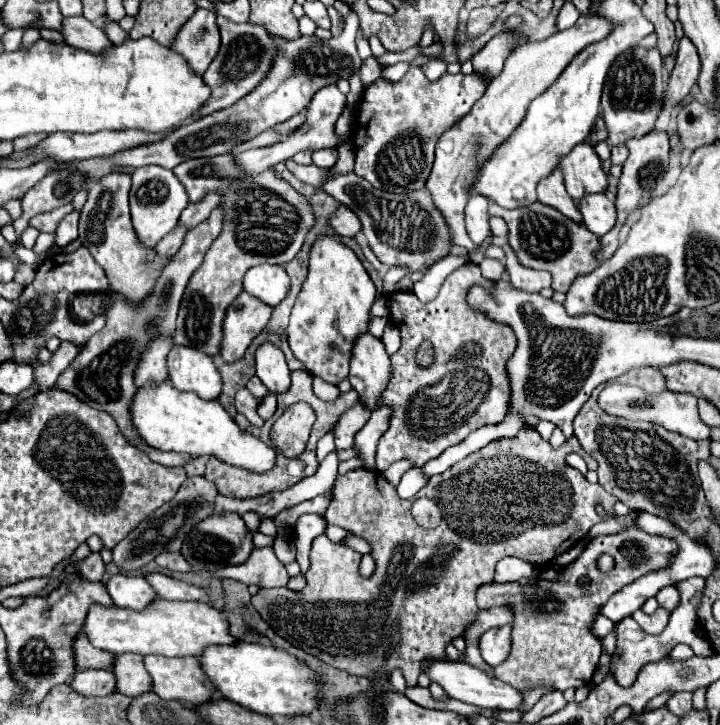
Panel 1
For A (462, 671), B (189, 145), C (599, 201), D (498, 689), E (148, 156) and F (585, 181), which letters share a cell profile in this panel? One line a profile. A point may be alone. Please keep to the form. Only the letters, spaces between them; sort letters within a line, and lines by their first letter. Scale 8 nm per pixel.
A D
B E
C
F

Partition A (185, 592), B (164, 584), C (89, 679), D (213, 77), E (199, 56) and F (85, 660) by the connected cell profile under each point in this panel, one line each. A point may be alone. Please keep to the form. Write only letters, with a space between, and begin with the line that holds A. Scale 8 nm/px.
A B
C
D
E
F

